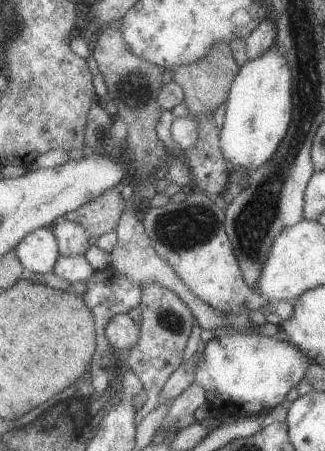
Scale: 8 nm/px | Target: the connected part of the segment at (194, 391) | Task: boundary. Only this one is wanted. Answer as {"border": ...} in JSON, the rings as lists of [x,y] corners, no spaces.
{"border":[[[196,383],[190,384],[169,403],[170,407],[159,429],[174,422],[177,422],[178,429],[191,424],[195,421],[192,417],[193,411],[202,405],[206,399],[206,392],[200,386],[196,385]]]}

